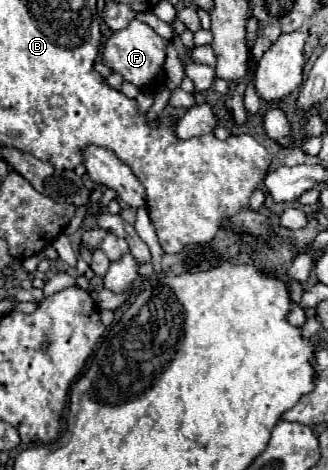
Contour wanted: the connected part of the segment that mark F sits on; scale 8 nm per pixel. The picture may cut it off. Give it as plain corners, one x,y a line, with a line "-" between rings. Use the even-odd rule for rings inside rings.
132,20
124,30
112,32
106,38
104,48
102,48
102,62
108,68
112,68
112,72
118,72
124,78
124,82
134,84
140,90
154,88
160,84
158,76
162,74
164,58
166,58
164,38
160,38
148,24
144,24
140,20

